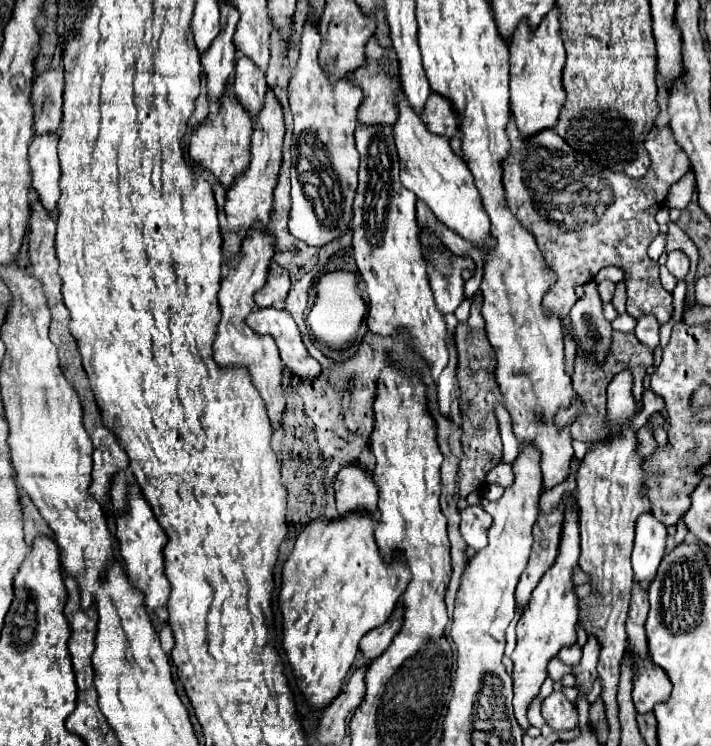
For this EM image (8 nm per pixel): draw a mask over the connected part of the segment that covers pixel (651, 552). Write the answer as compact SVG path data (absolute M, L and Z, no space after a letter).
M641 514L635 522L635 544L631 564L639 582L651 582L665 554L667 526L659 524L655 516Z

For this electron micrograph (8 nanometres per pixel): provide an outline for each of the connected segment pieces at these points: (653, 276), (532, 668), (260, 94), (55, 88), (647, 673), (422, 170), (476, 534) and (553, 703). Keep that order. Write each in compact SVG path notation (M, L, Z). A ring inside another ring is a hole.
M511 118L507 126L511 140L509 158L503 162L503 182L507 192L509 210L517 220L535 234L541 254L557 274L557 284L543 298L543 308L555 312L561 320L566 341L565 370L572 376L574 356L570 349L563 319L575 304L575 286L583 286L595 278L605 266L621 266L627 272L629 304L627 312L633 318L653 314L659 324L671 320L673 296L663 290L659 282L659 264L651 262L647 248L659 232L655 214L665 202L667 190L689 172L689 158L675 142L669 124L655 124L645 138L645 148L651 158L651 170L643 178L629 178L623 172L601 168L587 156L587 168L581 168L583 154L575 152L555 130L521 140L517 126ZM651 208L651 216L647 214ZM633 282L633 288L631 288Z
M567 504L567 520L563 522L563 540L559 544L559 556L555 560L555 566L547 570L547 574L541 578L537 588L533 590L533 596L517 622L517 646L511 654L513 660L513 710L515 720L519 726L529 730L527 710L531 700L539 694L541 684L545 682L547 664L551 658L559 654L561 648L575 644L575 626L577 626L577 596L573 592L573 580L571 580L571 568L577 566L579 560L579 516L577 510Z
M239 56L235 82L231 84L231 88L251 116L257 116L263 110L267 88L265 76L259 72L259 68L255 68L255 64L251 64L251 60L247 60L247 56Z
M63 70L45 72L35 78L33 92L33 132L47 134L57 132L61 124L61 104L63 104Z
M649 658L635 662L635 678L633 678L633 704L639 714L651 712L655 704L667 702L671 696L671 682L667 674L655 666Z
M403 90L397 92L395 104L399 116L393 126L393 138L401 162L401 184L407 190L415 192L415 196L433 210L439 222L443 222L447 228L451 228L465 240L473 242L477 248L495 246L495 240L489 234L489 216L483 212L479 192L463 158L451 150L447 138L435 136L433 132L427 132L427 128L423 128L423 122L411 108Z
M479 504L475 506L467 506L465 510L461 510L461 536L467 542L467 546L471 550L481 550L487 546L487 530L491 526L491 516L487 516L487 512L483 512L483 508L479 508Z
M553 692L543 700L541 714L545 724L553 730L573 730L577 726L577 710L563 696L563 692Z

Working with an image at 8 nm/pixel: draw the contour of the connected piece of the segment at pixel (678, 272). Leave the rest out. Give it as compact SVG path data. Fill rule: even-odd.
M669 252L669 258L667 258L667 270L677 278L677 280L683 280L689 272L689 258L683 254L683 252Z

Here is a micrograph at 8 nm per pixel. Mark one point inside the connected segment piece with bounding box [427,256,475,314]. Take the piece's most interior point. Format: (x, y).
(448, 290)

